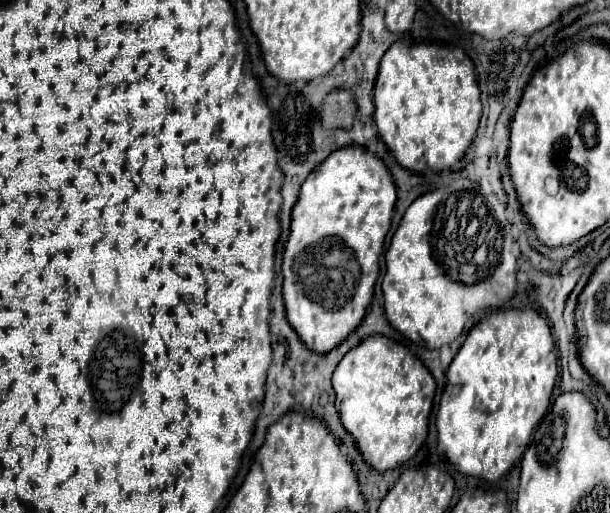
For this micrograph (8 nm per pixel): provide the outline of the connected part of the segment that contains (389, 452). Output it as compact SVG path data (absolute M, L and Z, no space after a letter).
M381 334L369 336L357 348L349 350L349 354L343 356L343 360L337 364L333 372L333 388L337 394L335 402L339 406L343 426L357 440L365 462L371 464L375 470L385 472L407 462L425 442L437 382L427 366L423 366L403 344L395 344Z

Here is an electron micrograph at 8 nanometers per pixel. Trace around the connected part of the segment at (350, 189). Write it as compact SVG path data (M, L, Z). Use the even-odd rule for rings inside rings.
M361 146L335 150L303 182L299 202L291 212L291 234L285 244L283 300L289 324L309 350L321 354L333 350L363 320L373 298L373 286L379 278L379 256L391 228L395 202L397 188L385 162Z

